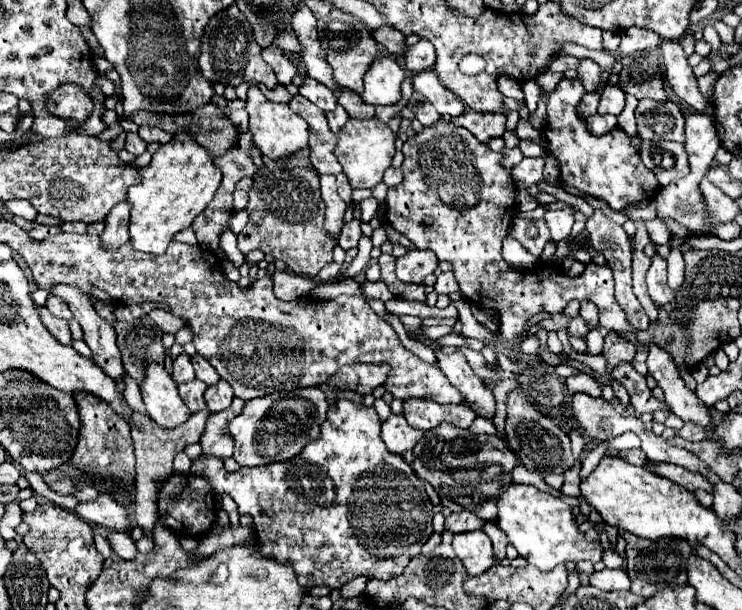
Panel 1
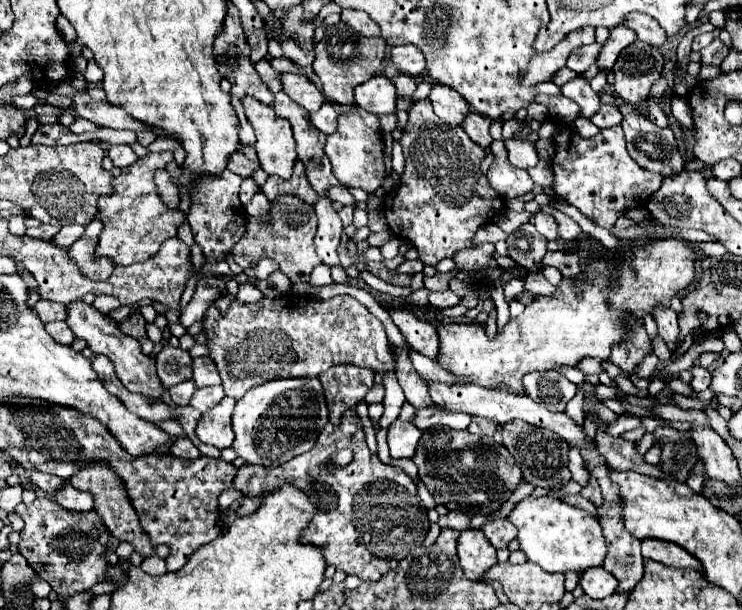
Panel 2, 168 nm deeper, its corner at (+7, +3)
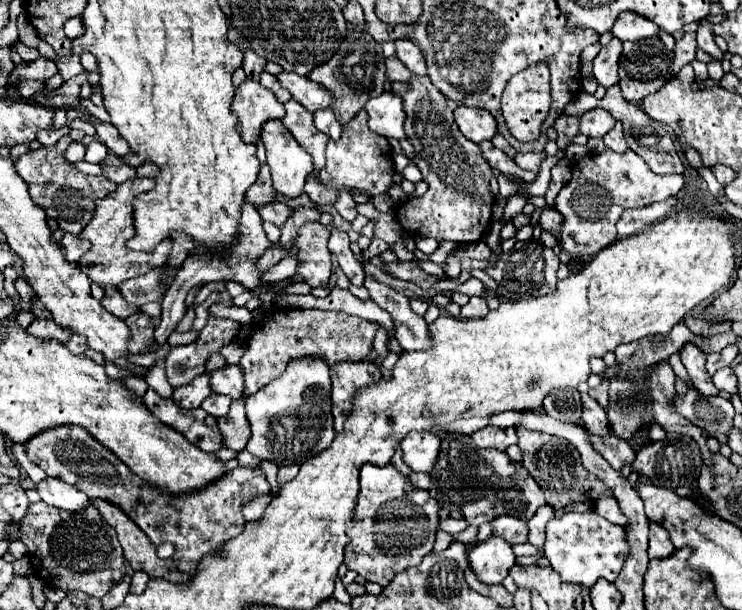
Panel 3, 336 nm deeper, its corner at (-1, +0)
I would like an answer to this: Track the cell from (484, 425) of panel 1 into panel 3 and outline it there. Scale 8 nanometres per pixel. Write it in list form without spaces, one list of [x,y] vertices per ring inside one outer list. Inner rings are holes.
[[[488,425],[488,427],[472,433],[472,439],[478,447],[496,447],[496,449],[504,451],[508,445],[516,443],[516,431],[514,431],[514,427],[500,429],[500,427]]]

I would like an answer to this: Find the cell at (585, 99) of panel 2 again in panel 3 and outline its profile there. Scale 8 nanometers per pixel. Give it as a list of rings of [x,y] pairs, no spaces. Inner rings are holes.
[[[596,107],[580,117],[580,133],[584,133],[586,137],[604,137],[614,127],[614,123],[616,119],[612,119],[606,109]]]

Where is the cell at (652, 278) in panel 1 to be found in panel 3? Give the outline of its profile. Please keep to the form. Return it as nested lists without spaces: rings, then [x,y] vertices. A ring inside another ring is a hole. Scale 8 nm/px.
[[[684,343],[684,347],[680,349],[680,357],[682,363],[692,379],[692,385],[702,393],[702,395],[718,395],[718,389],[714,387],[704,363],[706,363],[706,355],[694,345],[694,343]]]

